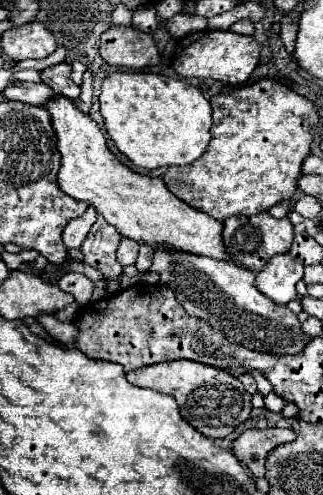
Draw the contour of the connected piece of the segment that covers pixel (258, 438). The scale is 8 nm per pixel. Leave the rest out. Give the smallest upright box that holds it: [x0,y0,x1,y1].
[231,428,295,478]

